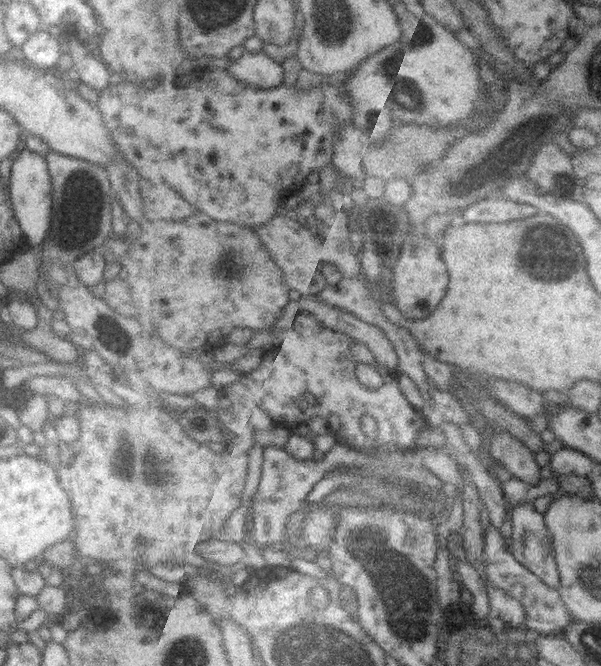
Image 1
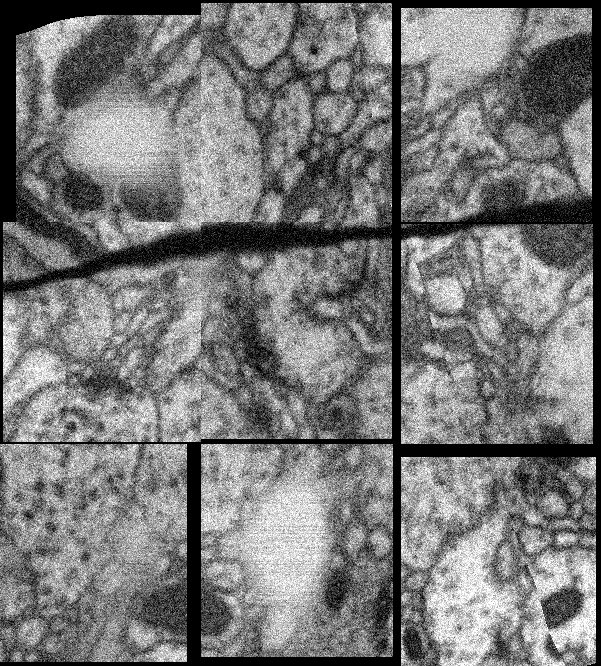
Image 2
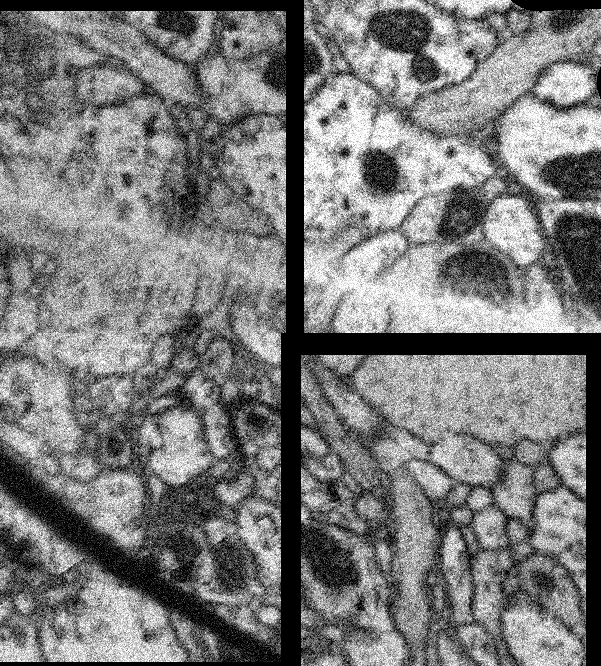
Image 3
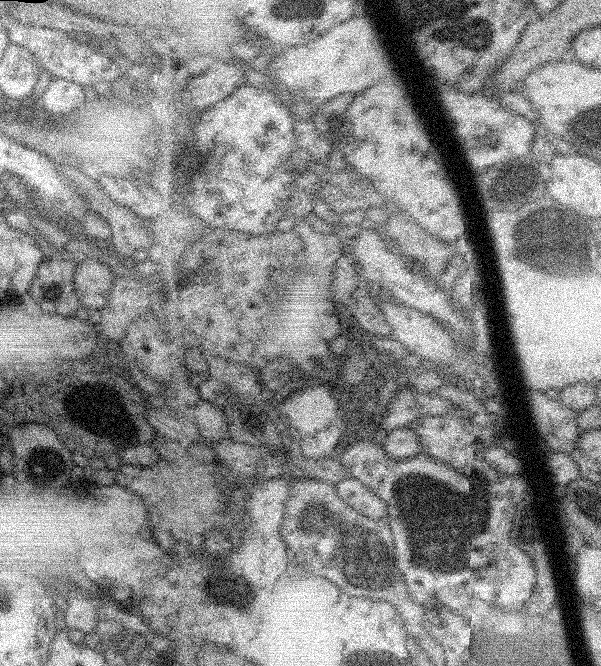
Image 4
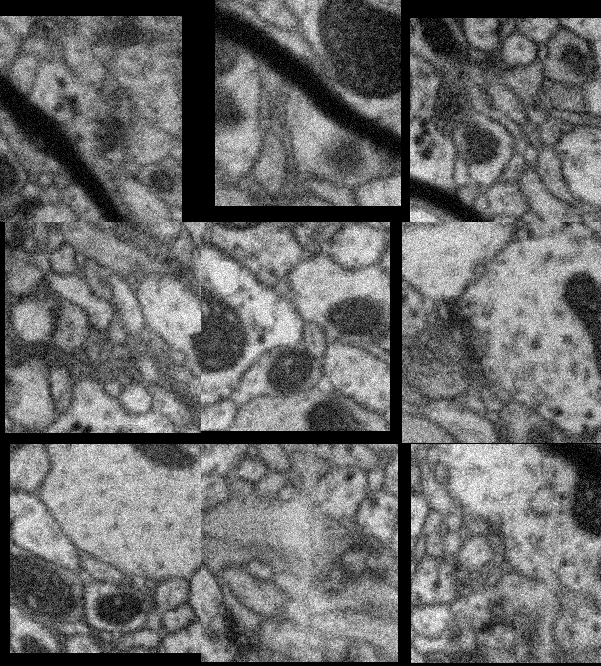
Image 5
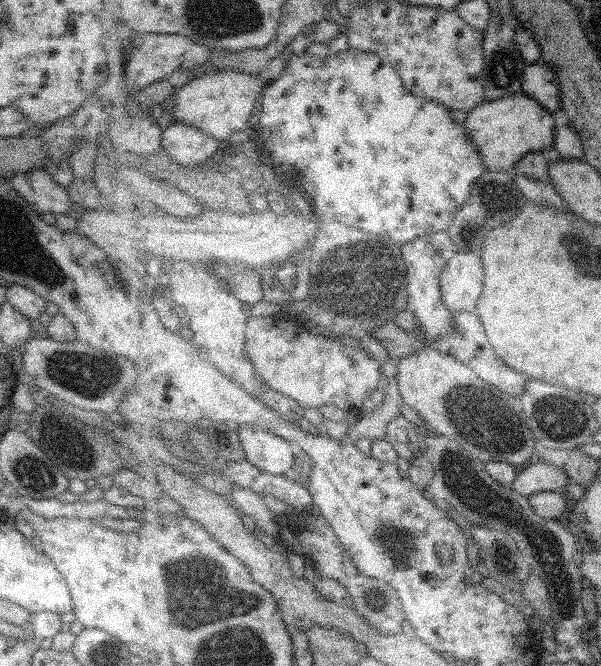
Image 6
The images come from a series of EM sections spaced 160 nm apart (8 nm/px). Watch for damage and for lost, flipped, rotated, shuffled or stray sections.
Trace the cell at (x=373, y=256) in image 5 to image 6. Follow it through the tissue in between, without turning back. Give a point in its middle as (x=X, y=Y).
(x=540, y=81)

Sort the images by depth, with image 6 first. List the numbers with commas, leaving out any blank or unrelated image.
6, 5, 4, 3, 2, 1

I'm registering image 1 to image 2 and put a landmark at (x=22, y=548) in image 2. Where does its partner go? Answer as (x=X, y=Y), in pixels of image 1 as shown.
(x=166, y=89)

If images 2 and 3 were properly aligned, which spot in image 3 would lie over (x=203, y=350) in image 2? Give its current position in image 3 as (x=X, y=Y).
(x=210, y=331)

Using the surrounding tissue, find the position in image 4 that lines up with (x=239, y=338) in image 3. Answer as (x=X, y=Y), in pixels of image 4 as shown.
(x=368, y=317)

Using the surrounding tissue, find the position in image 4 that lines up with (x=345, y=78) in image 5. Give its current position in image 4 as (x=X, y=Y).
(x=419, y=561)

